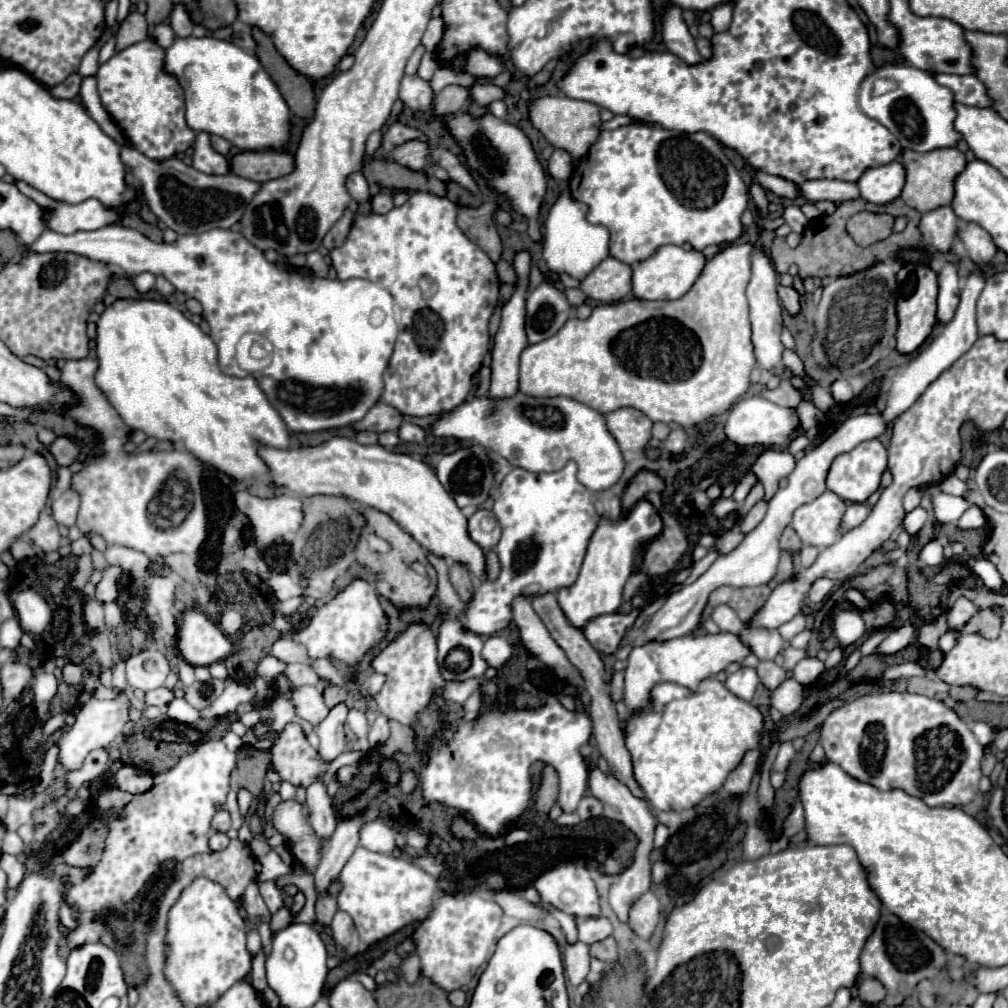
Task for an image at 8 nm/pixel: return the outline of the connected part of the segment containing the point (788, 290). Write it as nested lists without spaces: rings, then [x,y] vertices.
[[[778,287],[778,297],[788,315],[796,317],[800,313],[800,293],[794,287]]]

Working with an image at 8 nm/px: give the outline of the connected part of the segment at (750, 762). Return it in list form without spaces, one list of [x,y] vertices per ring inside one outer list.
[[[752,749],[752,751],[746,751],[740,765],[728,775],[726,783],[724,783],[724,791],[730,793],[730,795],[738,795],[738,797],[744,797],[748,787],[750,787],[750,779],[756,771],[756,765],[758,765],[758,757],[760,757],[760,751]]]

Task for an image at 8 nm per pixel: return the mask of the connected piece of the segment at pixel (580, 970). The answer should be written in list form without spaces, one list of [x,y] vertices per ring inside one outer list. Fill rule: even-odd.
[[[582,941],[576,943],[566,943],[564,947],[564,967],[570,977],[572,985],[580,985],[590,969],[590,953],[588,945]]]

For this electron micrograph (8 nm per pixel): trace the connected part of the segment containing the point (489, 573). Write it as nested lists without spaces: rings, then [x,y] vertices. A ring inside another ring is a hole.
[[[486,549],[486,551],[484,551],[484,557],[486,557],[486,569],[484,569],[486,577],[488,577],[488,579],[496,579],[496,577],[500,575],[500,569],[502,569],[496,551],[494,551],[494,549]]]

